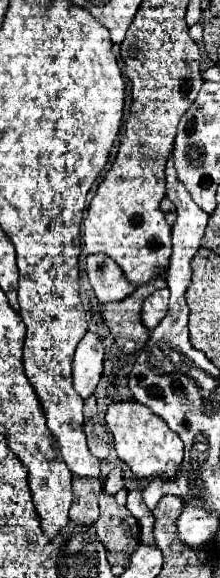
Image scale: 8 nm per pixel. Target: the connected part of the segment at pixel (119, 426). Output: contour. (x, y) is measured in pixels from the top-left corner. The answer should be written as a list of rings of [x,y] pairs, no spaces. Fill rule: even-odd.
[[[113,402],[105,420],[113,432],[117,456],[131,468],[137,478],[151,478],[155,474],[161,478],[173,478],[177,474],[183,460],[183,442],[165,420],[151,414],[151,410],[139,402]]]

